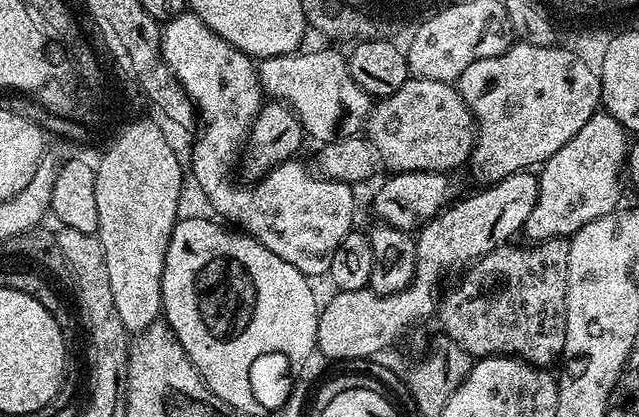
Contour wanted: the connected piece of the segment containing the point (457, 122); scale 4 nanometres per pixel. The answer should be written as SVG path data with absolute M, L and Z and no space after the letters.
M410 80L396 93L379 98L373 104L364 128L378 154L381 166L399 171L441 171L454 173L469 160L474 148L476 124L464 97L454 83Z

